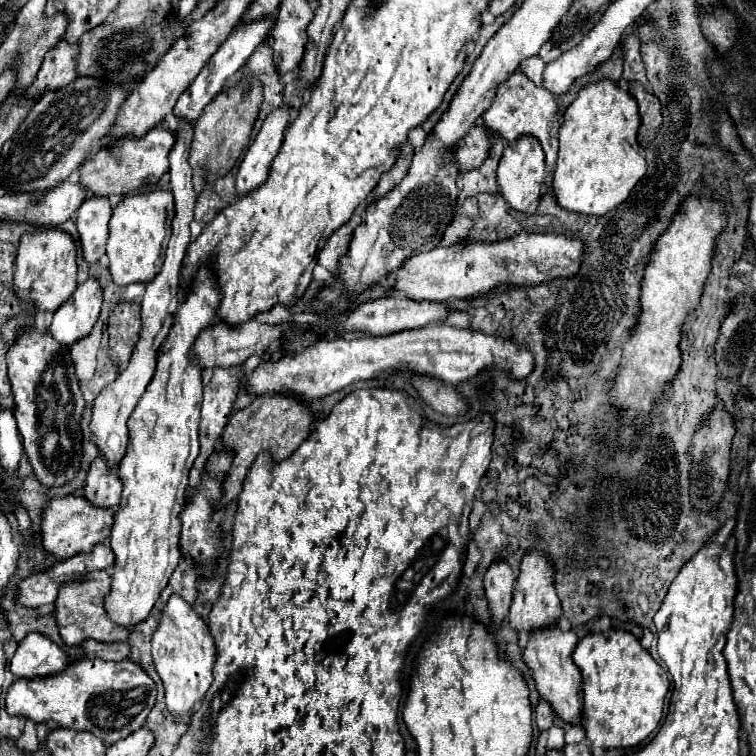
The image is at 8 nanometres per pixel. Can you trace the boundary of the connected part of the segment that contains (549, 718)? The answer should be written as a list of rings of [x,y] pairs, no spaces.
[[[539,700],[539,704],[535,706],[535,722],[539,726],[539,730],[547,730],[553,726],[555,722],[555,712],[553,708],[547,704],[547,700]]]

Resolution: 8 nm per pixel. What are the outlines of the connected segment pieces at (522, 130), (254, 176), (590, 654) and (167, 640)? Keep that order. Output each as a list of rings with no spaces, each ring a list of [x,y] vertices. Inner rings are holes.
[[[515,70],[501,86],[497,86],[495,98],[491,100],[491,106],[481,114],[481,120],[483,126],[497,132],[509,144],[513,144],[519,134],[529,134],[537,138],[547,156],[547,172],[553,172],[557,160],[557,130],[561,126],[557,98],[551,96],[543,86],[533,84],[521,70]]]
[[[279,106],[265,118],[261,130],[257,132],[255,140],[251,142],[251,146],[247,148],[239,164],[239,170],[235,176],[237,196],[249,194],[251,190],[255,190],[267,180],[269,166],[281,148],[283,130],[289,124],[289,114],[291,110],[287,106]]]
[[[611,628],[607,632],[587,634],[573,650],[573,662],[583,676],[581,724],[593,746],[607,750],[633,748],[657,728],[669,678],[631,632]]]
[[[173,594],[167,600],[167,604],[159,606],[159,610],[161,610],[161,616],[151,636],[153,664],[165,686],[167,708],[175,714],[183,714],[203,700],[205,692],[213,682],[211,668],[215,662],[215,642],[203,618],[181,596]]]

